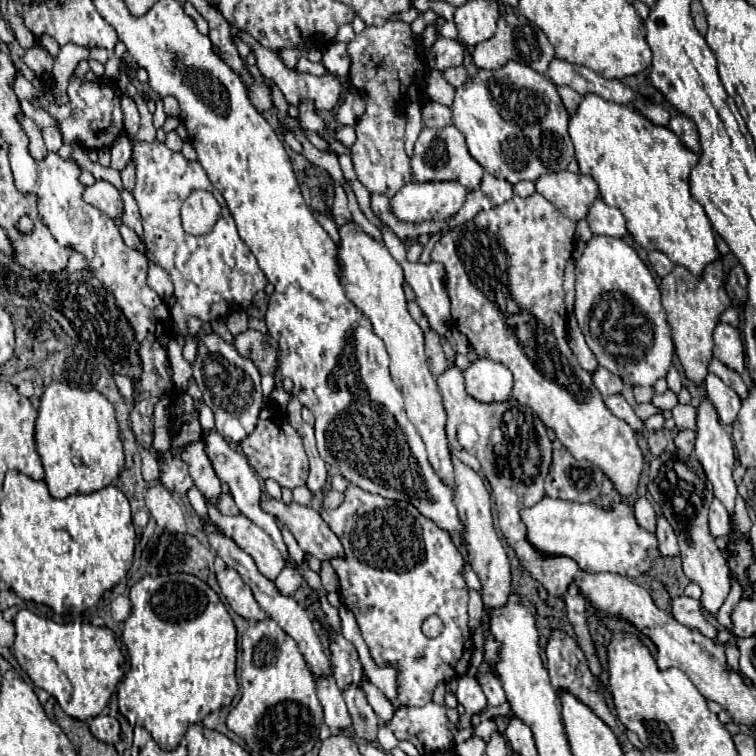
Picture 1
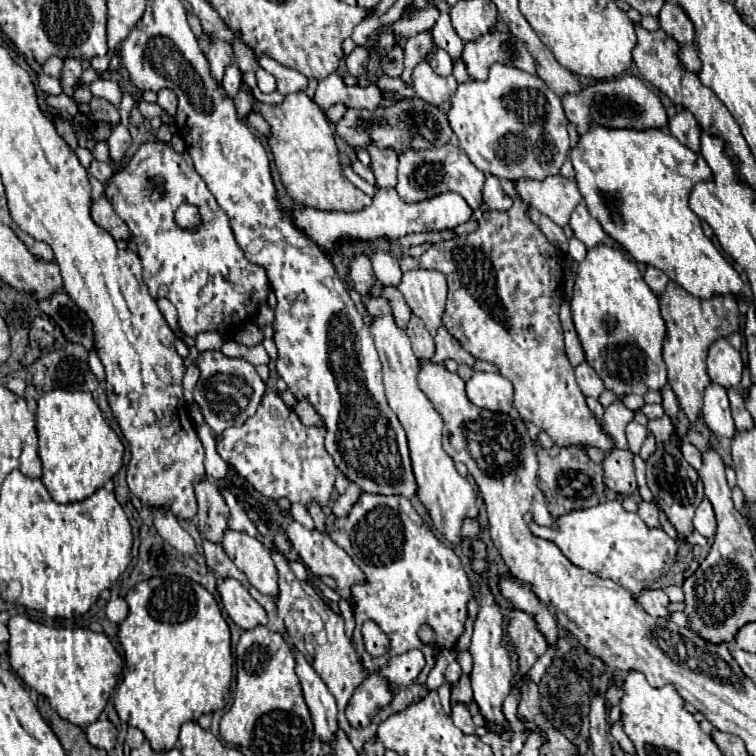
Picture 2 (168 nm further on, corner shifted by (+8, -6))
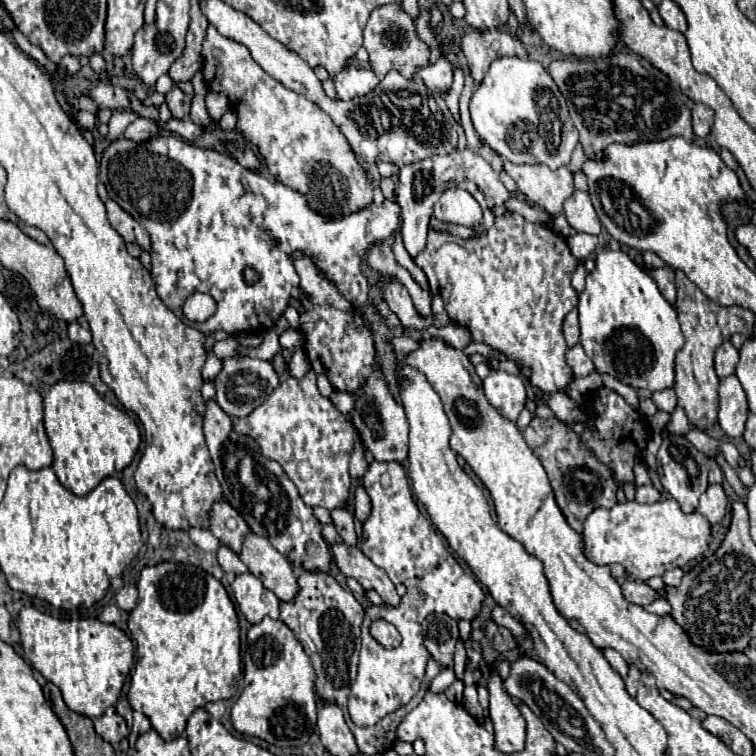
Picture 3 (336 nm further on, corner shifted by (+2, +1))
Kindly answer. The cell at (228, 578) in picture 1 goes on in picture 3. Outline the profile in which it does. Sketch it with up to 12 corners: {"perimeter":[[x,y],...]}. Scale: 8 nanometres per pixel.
{"perimeter":[[237,575],[231,589],[249,623],[279,617],[279,599],[255,575]]}

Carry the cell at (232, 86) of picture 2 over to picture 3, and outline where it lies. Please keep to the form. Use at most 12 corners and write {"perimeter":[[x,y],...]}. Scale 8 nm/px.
{"perimeter":[[207,93],[207,111],[213,119],[229,109],[223,93]]}

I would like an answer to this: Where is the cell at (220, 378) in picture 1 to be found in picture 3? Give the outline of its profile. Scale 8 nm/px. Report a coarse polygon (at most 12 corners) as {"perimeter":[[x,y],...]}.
{"perimeter":[[233,355],[215,377],[215,401],[247,417],[273,393],[269,361]]}

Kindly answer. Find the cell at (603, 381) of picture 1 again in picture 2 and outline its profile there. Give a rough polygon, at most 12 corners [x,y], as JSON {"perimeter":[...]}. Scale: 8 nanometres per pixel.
{"perimeter":[[587,362],[575,368],[575,380],[585,396],[599,398],[603,380]]}

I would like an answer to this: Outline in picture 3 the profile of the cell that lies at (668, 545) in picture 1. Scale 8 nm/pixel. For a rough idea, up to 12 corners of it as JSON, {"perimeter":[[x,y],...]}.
{"perimeter":[[653,485],[637,489],[637,503],[657,503],[661,493]]}

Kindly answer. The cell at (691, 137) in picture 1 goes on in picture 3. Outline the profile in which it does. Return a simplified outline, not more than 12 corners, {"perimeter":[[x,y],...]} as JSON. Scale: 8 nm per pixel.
{"perimeter":[[705,105],[691,111],[695,139],[705,139],[713,125],[713,111]]}

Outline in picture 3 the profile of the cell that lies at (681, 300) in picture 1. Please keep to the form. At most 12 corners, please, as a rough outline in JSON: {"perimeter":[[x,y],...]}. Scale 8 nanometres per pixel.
{"perimeter":[[675,271],[685,345],[675,393],[689,421],[717,421],[715,349],[751,335],[755,315],[705,297]]}

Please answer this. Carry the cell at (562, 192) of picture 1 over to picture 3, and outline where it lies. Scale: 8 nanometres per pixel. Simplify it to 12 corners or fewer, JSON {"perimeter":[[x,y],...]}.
{"perimeter":[[513,165],[505,173],[551,217],[575,191],[567,167]]}

